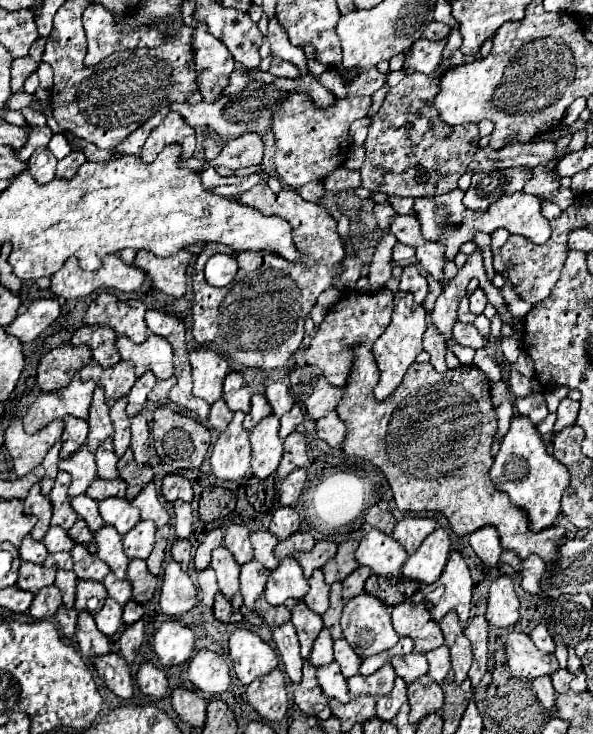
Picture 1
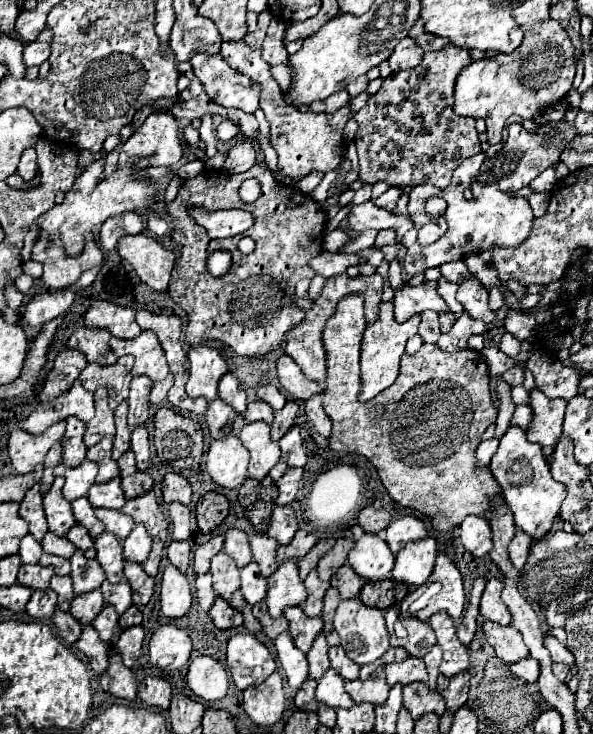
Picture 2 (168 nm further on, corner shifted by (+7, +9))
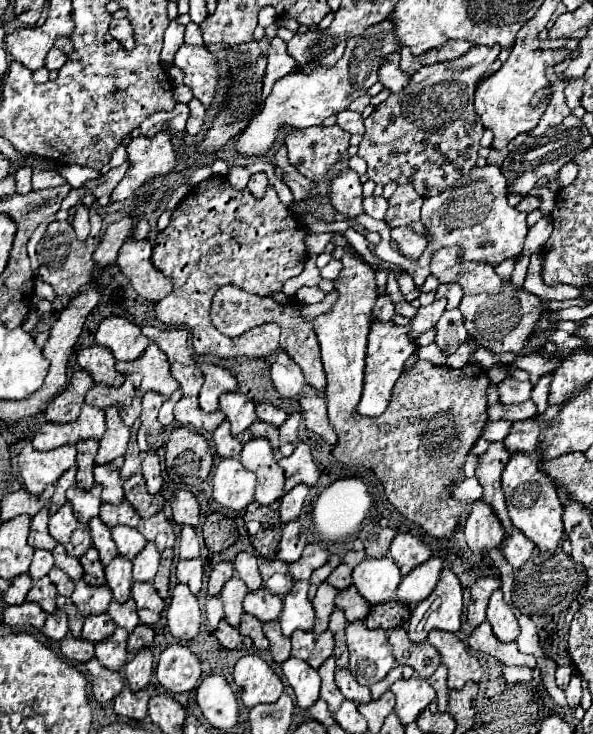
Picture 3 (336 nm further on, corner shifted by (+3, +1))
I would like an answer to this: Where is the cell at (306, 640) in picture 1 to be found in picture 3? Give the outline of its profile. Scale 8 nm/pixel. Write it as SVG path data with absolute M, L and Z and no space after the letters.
M295 631L295 635L291 635L291 643L293 643L291 655L307 661L315 669L319 669L325 663L325 659L333 655L333 647L335 647L335 639L331 631L325 631L323 635L315 635L313 631L309 633Z

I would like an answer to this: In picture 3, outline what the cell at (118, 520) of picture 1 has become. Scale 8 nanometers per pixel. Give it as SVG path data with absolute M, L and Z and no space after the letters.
M113 527L111 533L113 533L113 539L115 539L115 543L117 543L119 553L121 553L125 559L129 559L129 561L133 561L133 559L141 553L141 549L145 547L145 543L147 543L147 539L143 539L143 535L141 535L137 529Z

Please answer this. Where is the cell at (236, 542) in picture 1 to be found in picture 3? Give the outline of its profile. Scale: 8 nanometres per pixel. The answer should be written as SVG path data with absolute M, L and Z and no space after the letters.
M239 553L235 563L235 573L237 577L251 589L251 591L257 591L261 589L261 575L259 575L259 569L257 569L257 557L253 553Z

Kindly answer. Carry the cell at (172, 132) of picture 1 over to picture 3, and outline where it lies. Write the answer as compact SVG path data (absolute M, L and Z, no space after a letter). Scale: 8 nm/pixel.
M159 131L155 137L135 137L127 145L129 169L123 181L113 189L111 201L129 199L147 179L153 175L165 175L175 169L175 151L171 137L165 131Z

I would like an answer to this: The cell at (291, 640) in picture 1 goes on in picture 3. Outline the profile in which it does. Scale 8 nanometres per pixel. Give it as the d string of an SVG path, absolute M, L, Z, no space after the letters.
M287 659L283 665L283 675L287 679L287 683L293 687L295 697L297 697L297 705L301 709L309 709L317 699L319 699L319 685L321 685L321 677L317 673L317 669L313 669L311 665L303 663L303 659Z

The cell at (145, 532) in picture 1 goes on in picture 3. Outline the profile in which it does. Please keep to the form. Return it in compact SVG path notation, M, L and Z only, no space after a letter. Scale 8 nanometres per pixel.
M147 543L147 547L133 561L133 581L151 583L159 567L159 551L155 543Z

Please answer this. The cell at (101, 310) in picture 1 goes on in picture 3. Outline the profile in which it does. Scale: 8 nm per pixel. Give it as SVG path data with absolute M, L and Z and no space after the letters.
M107 317L101 321L95 343L107 347L117 361L135 361L149 345L149 339L141 333L141 327L129 323L123 317Z

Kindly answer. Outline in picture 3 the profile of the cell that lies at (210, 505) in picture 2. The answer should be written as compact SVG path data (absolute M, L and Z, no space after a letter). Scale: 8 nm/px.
M221 513L207 515L205 527L203 527L203 539L211 553L221 553L221 551L229 549L237 541L235 521Z

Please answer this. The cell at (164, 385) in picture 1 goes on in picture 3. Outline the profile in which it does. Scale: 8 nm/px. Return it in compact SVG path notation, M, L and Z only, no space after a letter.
M177 389L165 403L163 403L163 407L161 407L161 411L159 411L159 421L161 421L161 425L171 425L173 423L173 407L175 407L175 403L181 399L181 391Z

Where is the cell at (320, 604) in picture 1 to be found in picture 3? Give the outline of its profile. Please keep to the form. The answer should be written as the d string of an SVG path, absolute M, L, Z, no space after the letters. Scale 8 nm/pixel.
M321 583L321 587L317 589L317 595L315 595L315 599L313 599L313 607L315 607L315 627L313 627L313 631L315 633L323 633L323 631L327 631L327 627L329 627L329 617L331 617L331 613L335 611L335 595L337 595L337 591L331 587L331 585L327 585L327 583Z

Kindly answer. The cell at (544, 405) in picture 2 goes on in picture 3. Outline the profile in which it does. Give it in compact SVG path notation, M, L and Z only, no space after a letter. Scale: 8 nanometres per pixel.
M527 419L527 421L515 421L511 423L509 435L505 437L503 445L505 449L513 455L513 453L527 453L527 455L537 455L537 443L539 443L539 431L543 431L545 427L549 427L551 421L543 421L537 423L535 419Z

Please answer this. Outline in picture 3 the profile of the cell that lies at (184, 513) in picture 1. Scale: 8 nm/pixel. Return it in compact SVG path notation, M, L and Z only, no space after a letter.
M183 527L179 535L179 559L195 559L199 557L199 539L193 527Z

